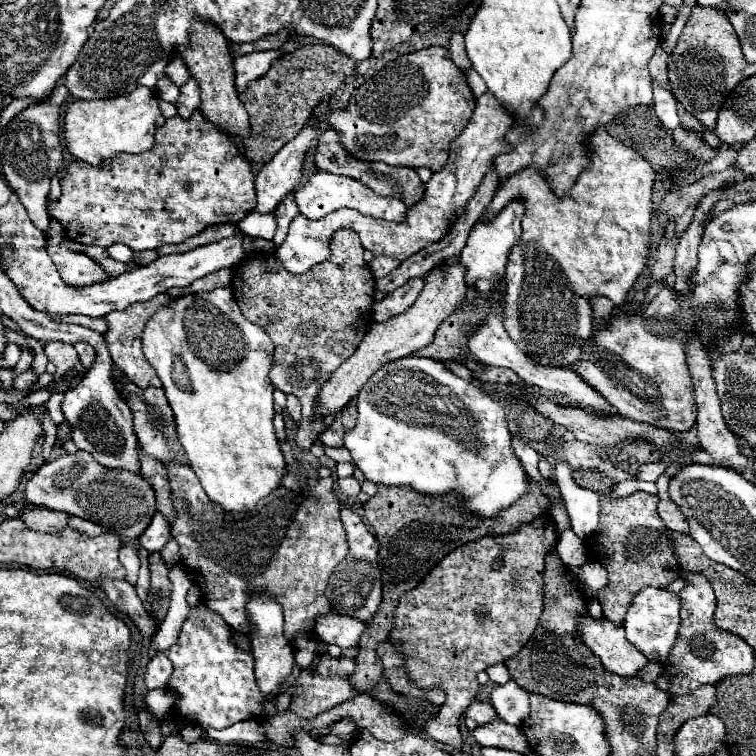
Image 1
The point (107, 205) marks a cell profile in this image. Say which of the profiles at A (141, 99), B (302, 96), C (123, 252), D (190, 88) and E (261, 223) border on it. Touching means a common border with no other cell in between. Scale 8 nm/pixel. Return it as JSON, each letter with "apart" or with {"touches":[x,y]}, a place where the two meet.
{"A":{"touches":[119,153]},"B":{"touches":[245,157]},"C":{"touches":[123,244]},"D":{"touches":[189,117]},"E":{"touches":[244,216]}}

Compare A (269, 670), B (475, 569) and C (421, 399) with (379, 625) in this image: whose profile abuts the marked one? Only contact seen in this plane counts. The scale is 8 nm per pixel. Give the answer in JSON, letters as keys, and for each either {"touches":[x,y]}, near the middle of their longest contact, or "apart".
{"A":"apart","B":{"touches":[448,554]},"C":{"touches":[457,499]}}

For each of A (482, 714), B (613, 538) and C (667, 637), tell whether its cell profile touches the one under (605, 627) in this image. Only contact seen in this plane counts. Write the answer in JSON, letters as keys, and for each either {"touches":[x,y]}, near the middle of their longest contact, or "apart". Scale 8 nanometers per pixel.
{"A":"apart","B":{"touches":[613,622]},"C":{"touches":[634,644]}}

